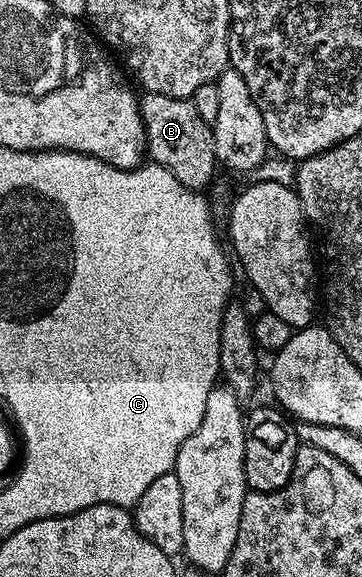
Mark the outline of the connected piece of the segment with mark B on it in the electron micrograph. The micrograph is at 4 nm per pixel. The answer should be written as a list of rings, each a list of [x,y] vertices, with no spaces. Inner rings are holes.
[[[145,92],[139,100],[141,121],[145,127],[145,147],[152,163],[163,166],[183,182],[183,186],[194,190],[205,190],[219,172],[212,127],[199,118],[192,99],[171,98],[167,94]]]

